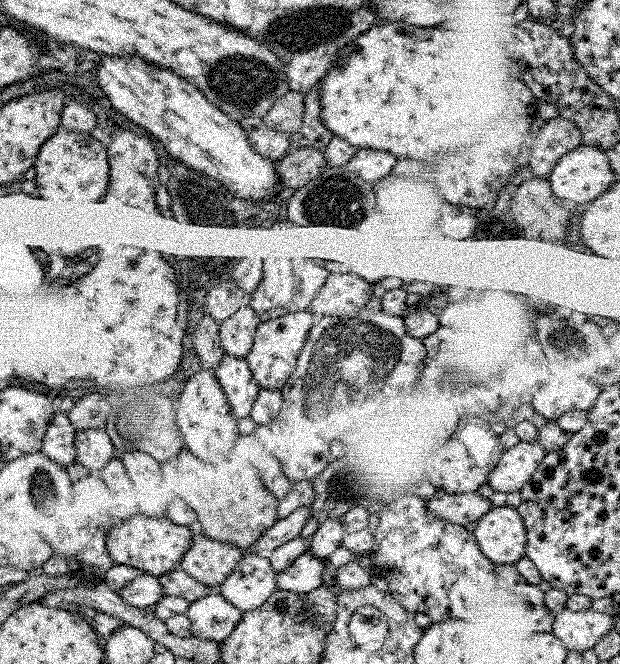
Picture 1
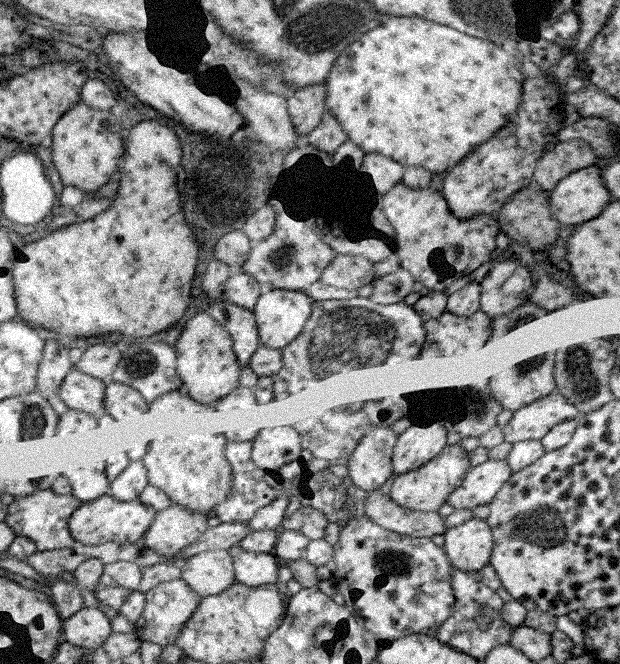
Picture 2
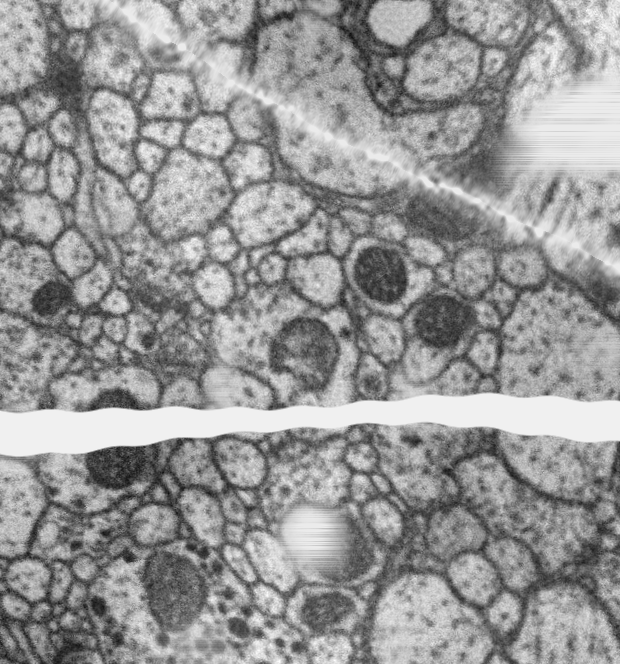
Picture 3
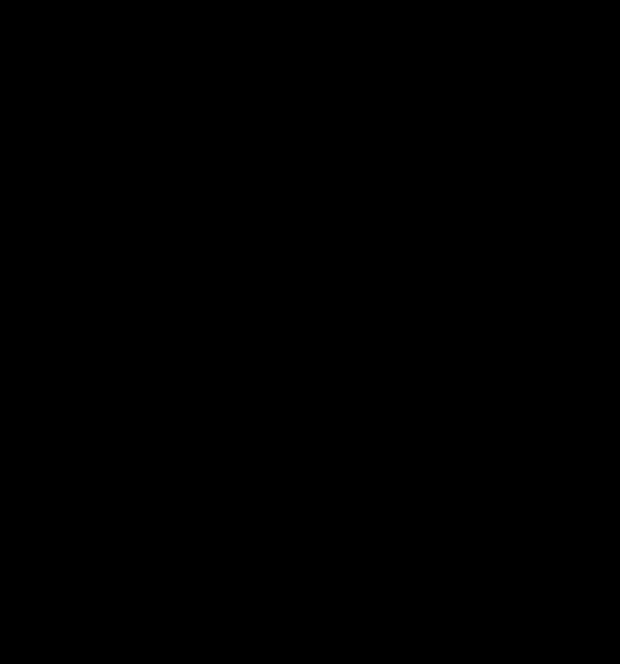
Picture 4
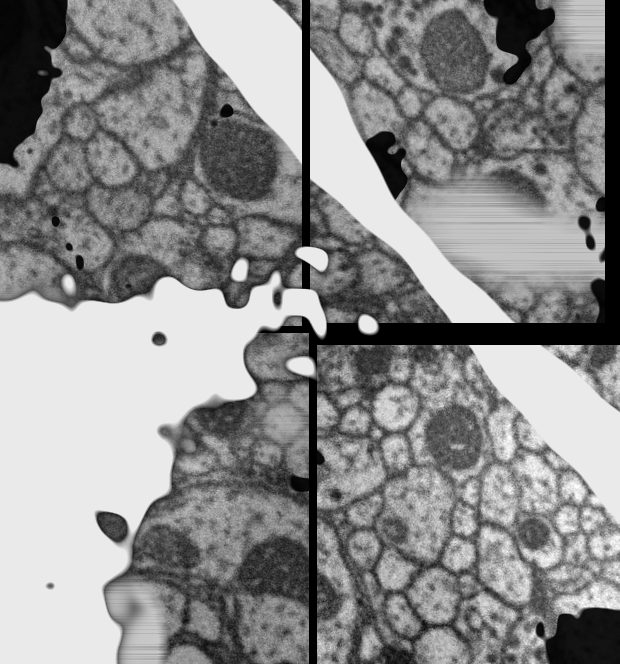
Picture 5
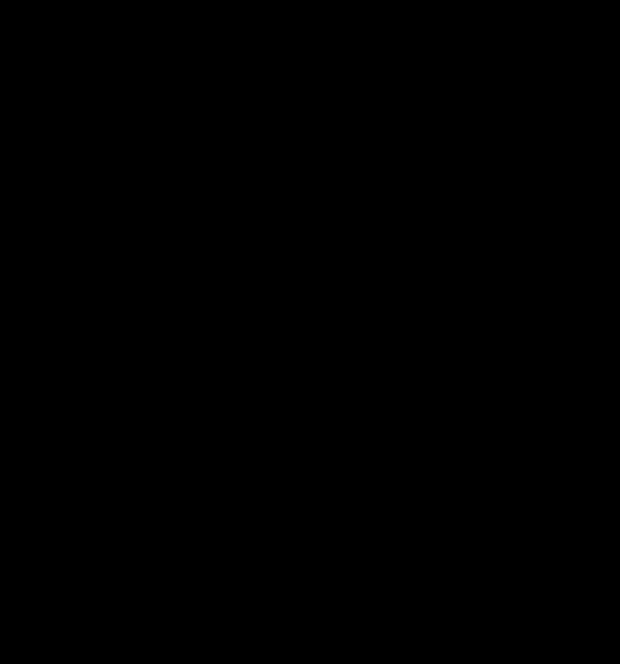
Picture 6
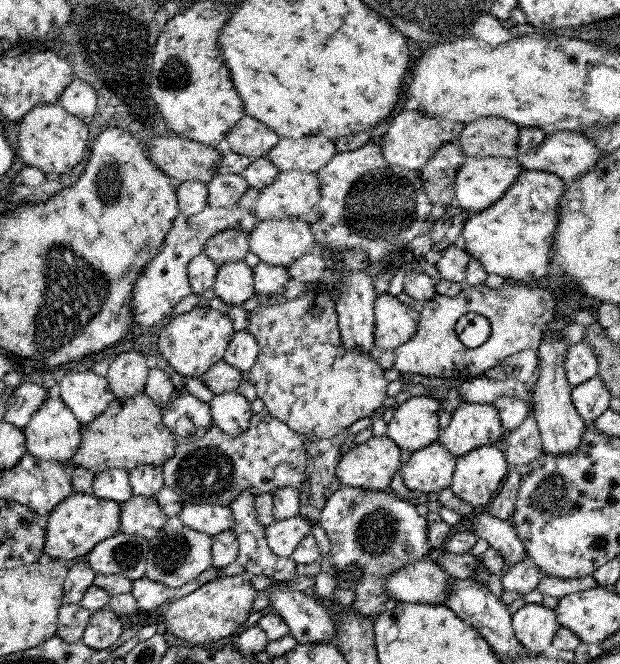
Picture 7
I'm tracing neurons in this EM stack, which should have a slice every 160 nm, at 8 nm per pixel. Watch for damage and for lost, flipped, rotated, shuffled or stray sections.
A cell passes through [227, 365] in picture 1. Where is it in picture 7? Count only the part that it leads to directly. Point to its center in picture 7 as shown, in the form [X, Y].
[233, 285]

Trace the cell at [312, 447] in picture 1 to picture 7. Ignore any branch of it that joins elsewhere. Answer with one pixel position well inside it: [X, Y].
[231, 413]

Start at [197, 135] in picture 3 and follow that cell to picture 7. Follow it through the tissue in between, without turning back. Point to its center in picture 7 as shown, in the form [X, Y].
[85, 394]

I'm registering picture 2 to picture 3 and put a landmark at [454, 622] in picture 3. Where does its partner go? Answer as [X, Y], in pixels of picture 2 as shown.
[600, 222]

